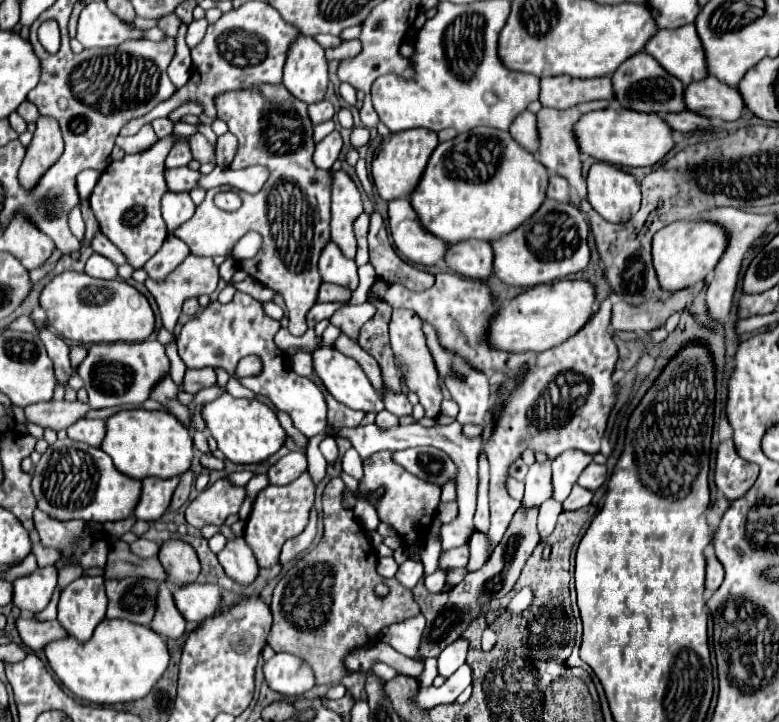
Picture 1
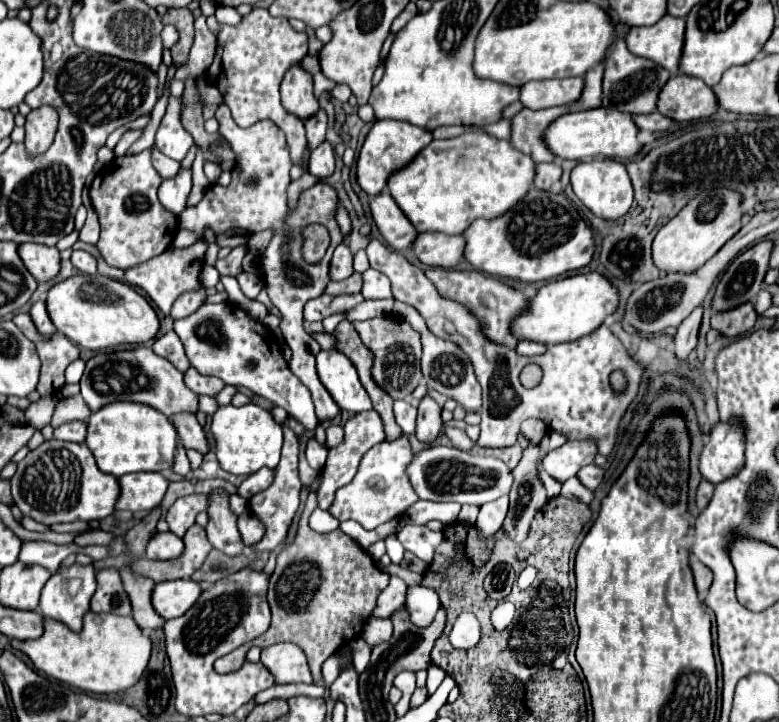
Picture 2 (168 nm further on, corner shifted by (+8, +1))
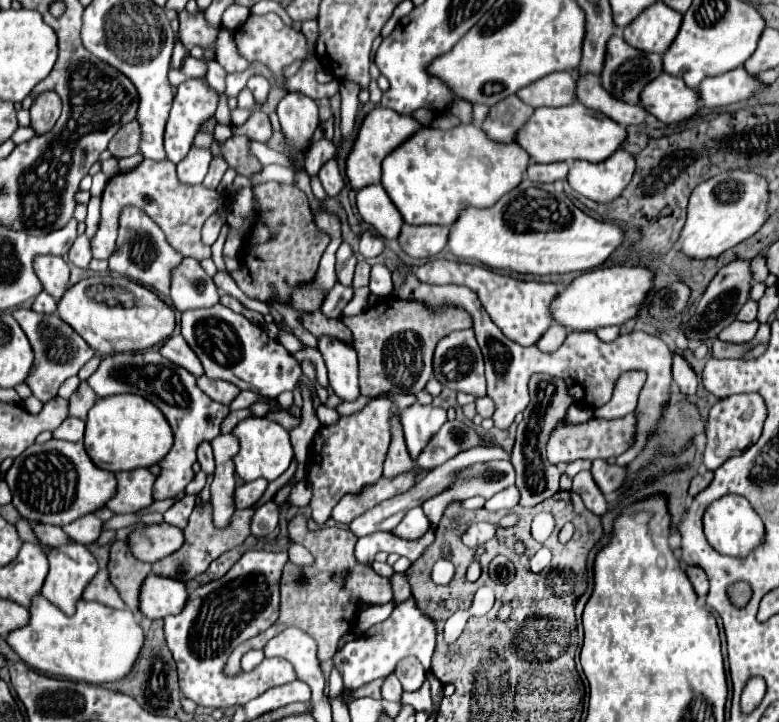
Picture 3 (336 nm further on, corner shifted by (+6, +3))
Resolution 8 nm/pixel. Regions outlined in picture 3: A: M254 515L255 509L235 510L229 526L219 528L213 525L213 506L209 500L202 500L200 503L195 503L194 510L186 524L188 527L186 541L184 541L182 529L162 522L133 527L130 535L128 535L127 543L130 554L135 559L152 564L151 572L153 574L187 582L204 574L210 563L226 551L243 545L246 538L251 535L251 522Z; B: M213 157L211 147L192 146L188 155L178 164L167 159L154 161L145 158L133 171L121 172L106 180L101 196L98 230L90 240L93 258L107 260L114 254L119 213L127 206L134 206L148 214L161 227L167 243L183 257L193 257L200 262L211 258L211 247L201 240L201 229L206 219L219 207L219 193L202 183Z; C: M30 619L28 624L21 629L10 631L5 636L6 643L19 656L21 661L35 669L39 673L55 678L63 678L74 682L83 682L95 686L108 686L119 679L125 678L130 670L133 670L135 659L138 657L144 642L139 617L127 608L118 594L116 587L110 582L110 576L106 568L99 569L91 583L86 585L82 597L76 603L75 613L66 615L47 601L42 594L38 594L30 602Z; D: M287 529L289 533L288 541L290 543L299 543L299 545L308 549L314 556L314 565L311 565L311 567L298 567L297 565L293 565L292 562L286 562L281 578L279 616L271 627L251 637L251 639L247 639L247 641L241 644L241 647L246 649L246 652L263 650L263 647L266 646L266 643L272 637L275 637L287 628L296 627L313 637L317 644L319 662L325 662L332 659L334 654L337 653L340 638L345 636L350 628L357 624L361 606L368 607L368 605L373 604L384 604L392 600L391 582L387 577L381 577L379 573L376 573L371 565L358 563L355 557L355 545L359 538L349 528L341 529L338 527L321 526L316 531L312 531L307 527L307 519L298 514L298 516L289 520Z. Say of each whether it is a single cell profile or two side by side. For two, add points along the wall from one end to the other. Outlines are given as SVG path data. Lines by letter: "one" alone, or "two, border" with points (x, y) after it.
A: two, border (184, 541), (176, 550), (152, 564)
B: two, border (177, 164), (176, 174), (180, 181), (190, 185), (201, 183)
C: two, border (81, 598), (94, 600), (113, 608), (126, 608)
D: one

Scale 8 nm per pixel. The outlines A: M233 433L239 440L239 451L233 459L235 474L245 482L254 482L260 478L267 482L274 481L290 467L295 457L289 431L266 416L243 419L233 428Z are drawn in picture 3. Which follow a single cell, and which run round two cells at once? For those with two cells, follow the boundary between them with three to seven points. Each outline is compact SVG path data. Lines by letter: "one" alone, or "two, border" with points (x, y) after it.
A: one

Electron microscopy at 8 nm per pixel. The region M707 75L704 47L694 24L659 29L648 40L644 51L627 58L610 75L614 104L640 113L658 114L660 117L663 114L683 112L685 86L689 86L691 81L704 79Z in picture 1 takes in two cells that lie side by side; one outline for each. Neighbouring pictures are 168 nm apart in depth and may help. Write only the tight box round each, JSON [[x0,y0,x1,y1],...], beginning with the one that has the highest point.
[[644,24,708,86],[610,51,685,114]]

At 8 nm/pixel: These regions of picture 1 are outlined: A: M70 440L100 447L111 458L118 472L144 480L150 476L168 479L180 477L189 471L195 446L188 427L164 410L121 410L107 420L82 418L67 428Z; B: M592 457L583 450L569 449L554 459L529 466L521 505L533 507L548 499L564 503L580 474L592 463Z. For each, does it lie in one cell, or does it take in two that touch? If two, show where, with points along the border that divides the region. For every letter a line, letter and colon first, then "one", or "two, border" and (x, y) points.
A: two, border (105, 421), (105, 433), (99, 446)
B: two, border (550, 460), (551, 479), (553, 498)

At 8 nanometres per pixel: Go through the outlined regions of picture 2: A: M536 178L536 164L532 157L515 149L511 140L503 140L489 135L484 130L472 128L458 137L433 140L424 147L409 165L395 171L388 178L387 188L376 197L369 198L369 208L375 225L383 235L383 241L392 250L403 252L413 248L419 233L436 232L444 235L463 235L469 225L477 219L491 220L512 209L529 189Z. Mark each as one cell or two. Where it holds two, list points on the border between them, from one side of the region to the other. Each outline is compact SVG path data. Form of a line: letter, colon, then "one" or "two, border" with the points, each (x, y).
A: two, border (387, 188), (397, 206), (418, 233)

